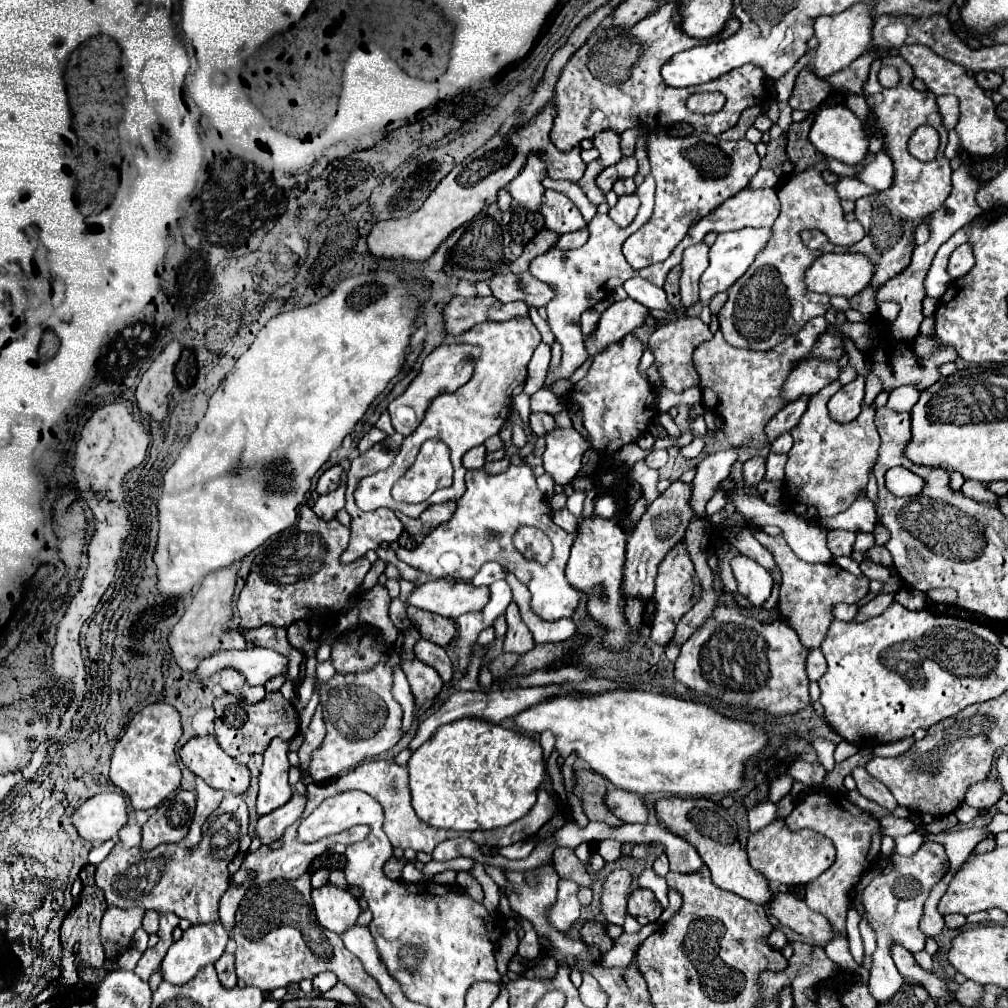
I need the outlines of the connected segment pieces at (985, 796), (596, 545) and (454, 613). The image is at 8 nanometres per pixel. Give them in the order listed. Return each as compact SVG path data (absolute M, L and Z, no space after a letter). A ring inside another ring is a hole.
M993 774L989 776L985 782L973 784L969 788L969 792L965 794L965 804L977 810L987 810L993 804L997 804L997 800L1001 798L1003 788L1001 788L1001 780Z
M595 516L585 518L579 524L577 538L571 548L571 558L565 570L569 584L589 596L587 610L591 618L599 620L607 628L605 642L613 648L623 648L629 636L629 626L625 622L623 608L621 608L621 602L623 602L621 578L623 578L623 562L625 562L625 544L627 544L627 534L613 520L603 520Z
M429 580L413 590L409 604L439 616L457 620L461 614L479 612L489 602L487 586L473 586L469 582Z

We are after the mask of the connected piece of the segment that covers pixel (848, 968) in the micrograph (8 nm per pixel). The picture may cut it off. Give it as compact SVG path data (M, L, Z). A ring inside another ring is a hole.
M835 936L833 942L827 946L827 954L829 954L829 958L833 962L839 964L841 970L845 970L845 972L855 972L857 970L857 964L851 958L849 944L847 944L847 938L845 936Z

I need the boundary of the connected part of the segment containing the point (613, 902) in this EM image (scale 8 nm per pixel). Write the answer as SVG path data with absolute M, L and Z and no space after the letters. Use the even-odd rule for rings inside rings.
M613 870L603 882L601 910L609 924L623 926L629 892L631 892L631 874L627 870Z

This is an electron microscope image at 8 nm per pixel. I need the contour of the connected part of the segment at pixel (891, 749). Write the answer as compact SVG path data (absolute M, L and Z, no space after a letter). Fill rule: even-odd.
M903 738L897 742L889 742L889 744L879 744L873 748L875 756L901 756L903 752L907 752L907 748L911 748L915 742L915 738Z

